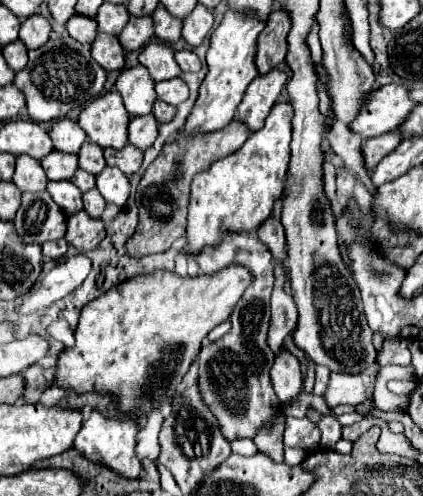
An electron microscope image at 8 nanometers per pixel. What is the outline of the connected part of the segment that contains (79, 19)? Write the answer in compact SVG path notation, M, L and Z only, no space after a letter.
M75 14L69 18L69 22L65 26L67 26L69 36L81 44L91 44L97 36L97 22L93 18L87 18L87 16Z

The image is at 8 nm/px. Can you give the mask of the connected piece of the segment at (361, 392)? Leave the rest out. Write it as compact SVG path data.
M371 364L361 374L351 375L333 372L329 386L327 386L325 402L331 408L335 408L339 404L351 404L351 406L361 404L365 398L369 398L373 394L377 374L379 374L379 364Z

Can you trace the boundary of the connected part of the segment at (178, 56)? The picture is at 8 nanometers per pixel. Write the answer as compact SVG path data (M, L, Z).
M193 50L175 52L175 60L183 72L199 72L201 70L201 60L197 58L197 54Z

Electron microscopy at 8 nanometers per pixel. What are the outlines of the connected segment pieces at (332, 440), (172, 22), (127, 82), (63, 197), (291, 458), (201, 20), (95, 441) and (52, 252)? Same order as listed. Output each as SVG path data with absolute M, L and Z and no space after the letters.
M323 416L319 422L321 430L321 446L335 448L337 440L341 440L341 424L329 424L329 416Z
M157 6L153 10L151 18L153 18L153 24L155 24L155 34L161 40L173 44L173 42L177 42L181 38L181 20L171 16L163 6Z
M137 64L133 68L123 70L115 86L123 96L123 104L131 116L143 116L151 112L157 94L155 94L155 82L151 80L145 66Z
M59 180L59 182L49 182L47 190L51 194L51 198L63 208L65 214L75 214L79 210L83 210L83 202L81 202L81 192L77 190L77 186L71 180Z
M297 447L284 448L284 462L290 466L301 464L305 460L307 452Z
M197 4L195 10L183 20L183 40L191 46L199 46L213 26L213 14L203 6Z
M97 410L91 412L89 420L83 422L81 432L77 434L73 448L81 452L89 462L107 466L115 474L123 478L137 478L141 474L141 462L135 456L135 446L137 446L137 426L131 420L109 420Z
M65 238L53 240L53 242L49 242L49 244L43 244L43 254L45 254L47 258L51 258L51 260L63 258L63 256L67 254L67 250L69 250L69 244L67 244Z

